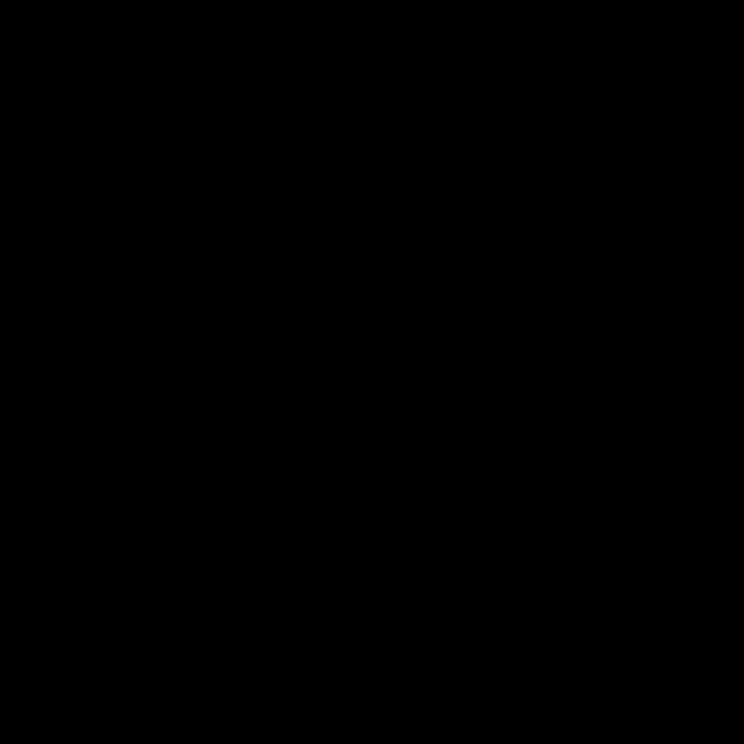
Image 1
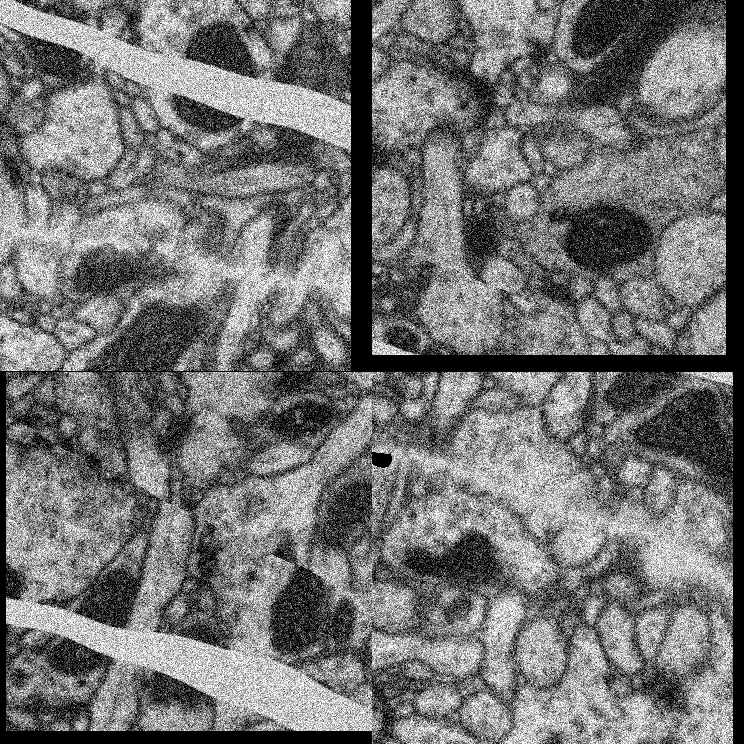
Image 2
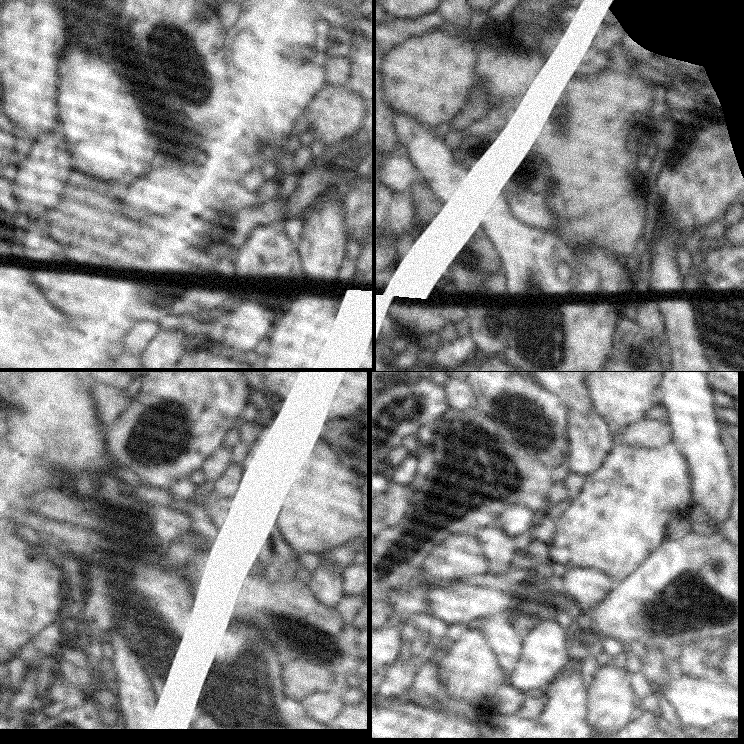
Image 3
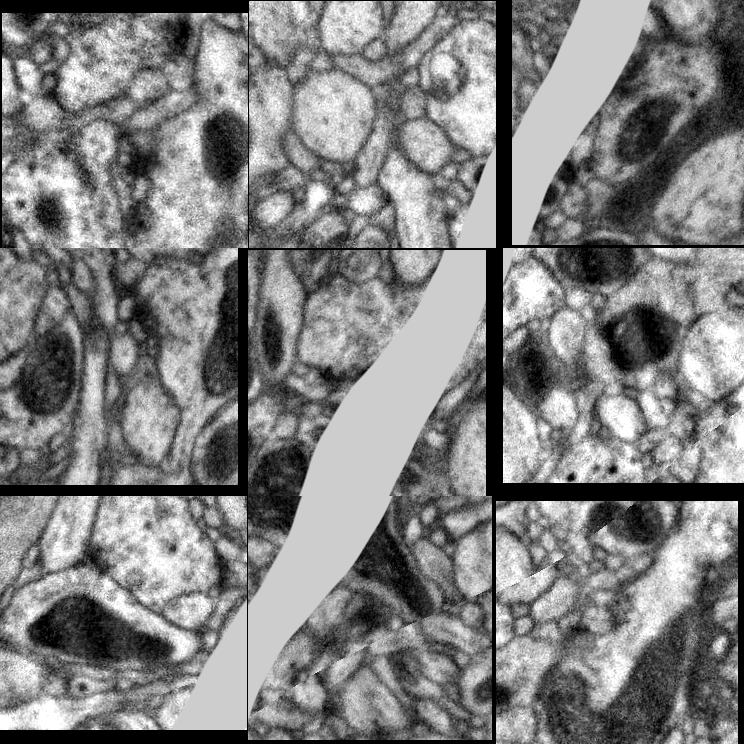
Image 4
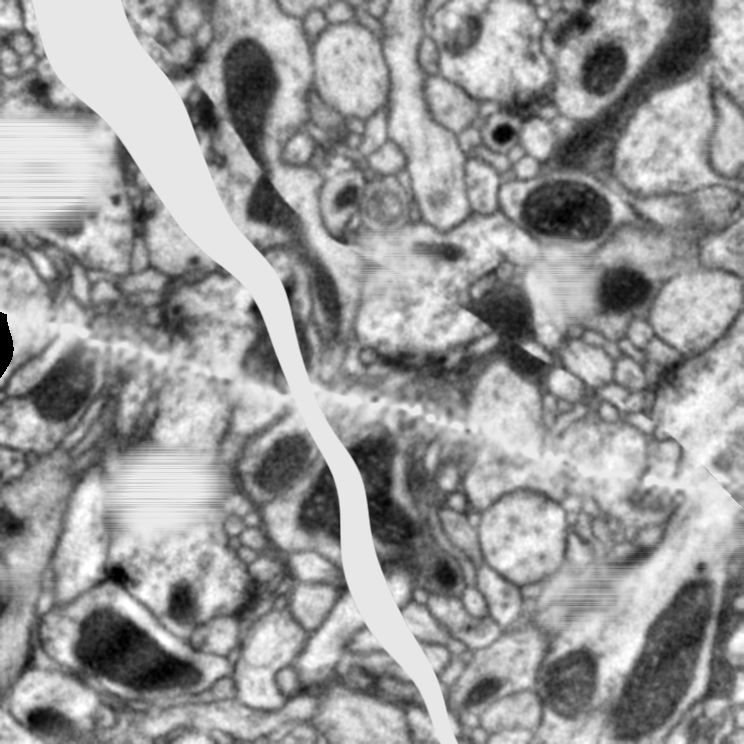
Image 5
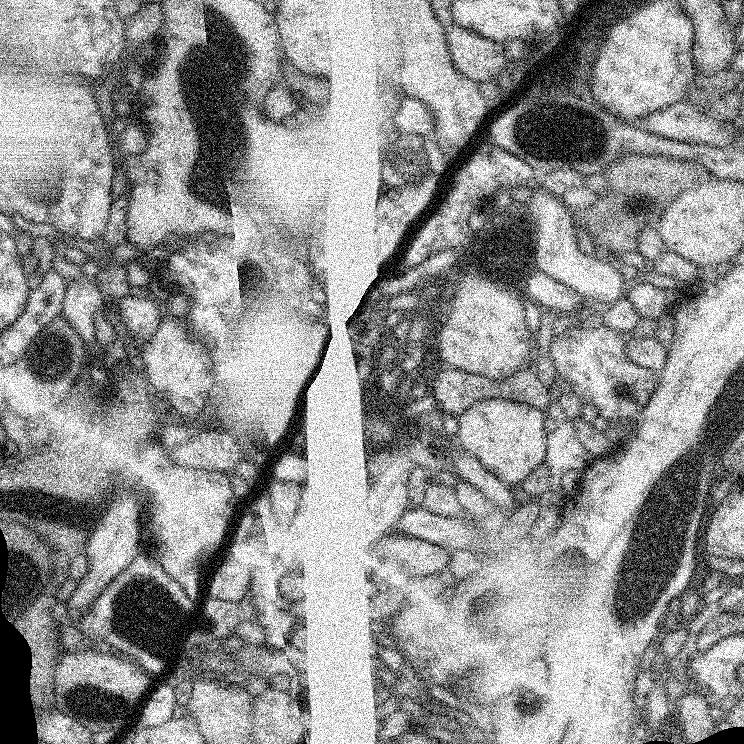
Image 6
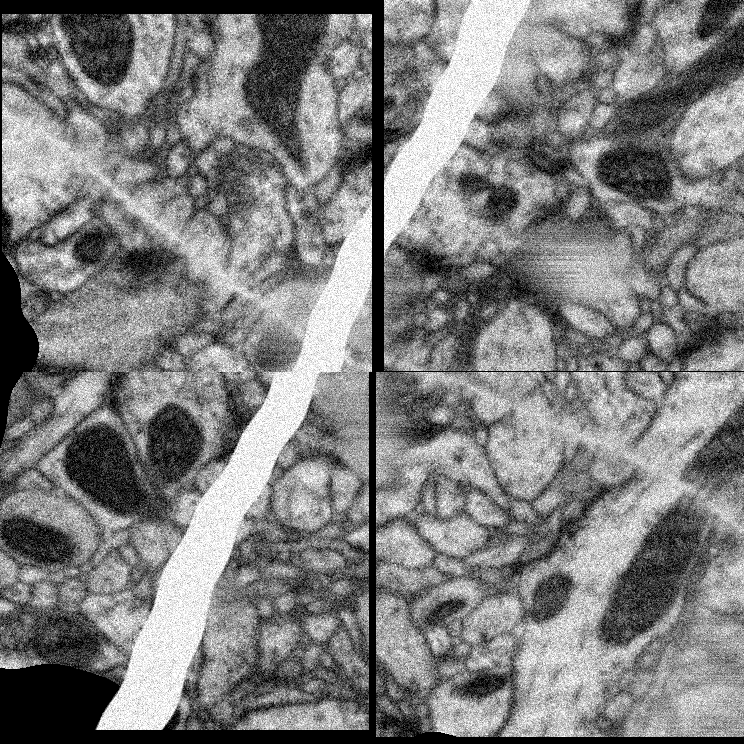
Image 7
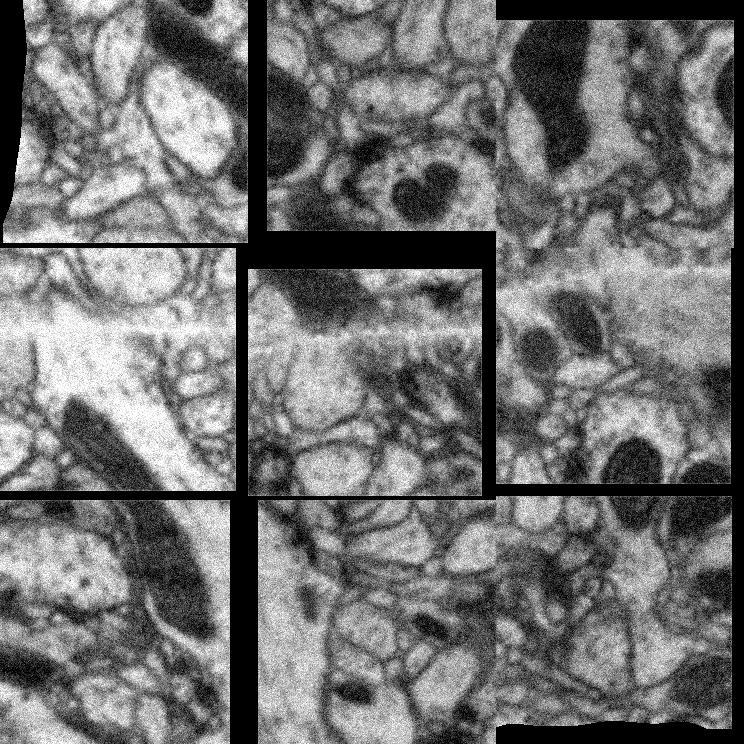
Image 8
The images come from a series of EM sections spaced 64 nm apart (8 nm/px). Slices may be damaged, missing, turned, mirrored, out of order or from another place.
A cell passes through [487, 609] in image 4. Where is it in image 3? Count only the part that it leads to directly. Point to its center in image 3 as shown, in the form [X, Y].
[326, 584]

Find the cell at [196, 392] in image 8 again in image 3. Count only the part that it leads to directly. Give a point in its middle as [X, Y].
[109, 403]

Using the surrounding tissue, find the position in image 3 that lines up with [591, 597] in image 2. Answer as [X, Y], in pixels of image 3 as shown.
[573, 628]

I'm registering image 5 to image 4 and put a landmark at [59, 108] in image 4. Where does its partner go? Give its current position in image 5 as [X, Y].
[51, 99]

